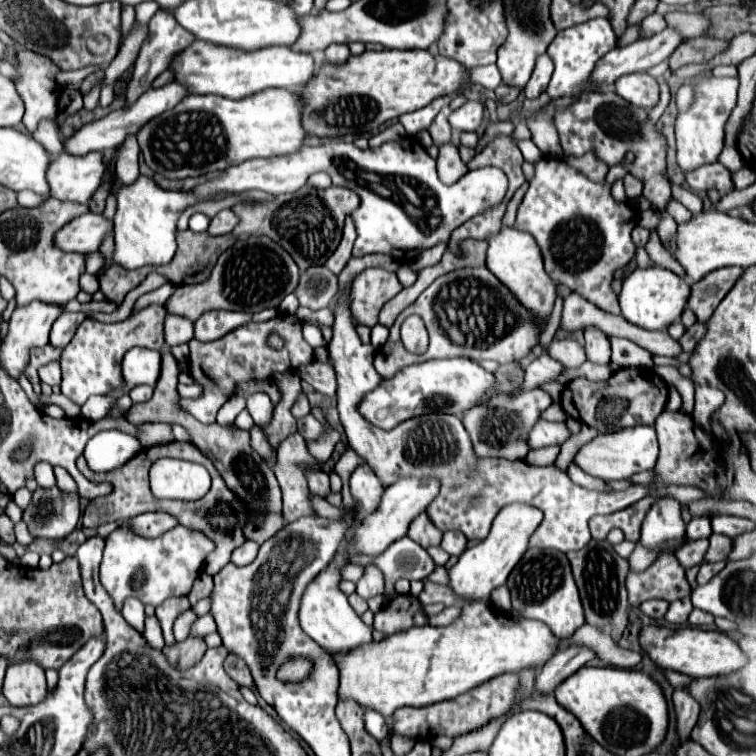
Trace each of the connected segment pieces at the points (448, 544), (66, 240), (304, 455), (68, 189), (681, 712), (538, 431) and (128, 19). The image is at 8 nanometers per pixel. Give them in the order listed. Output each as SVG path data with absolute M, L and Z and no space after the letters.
M446 531L442 545L440 545L448 555L462 555L462 551L468 547L468 541L462 533L458 531Z
M86 213L58 229L58 233L54 235L54 245L58 245L58 249L62 251L94 253L98 251L102 239L110 229L112 223L106 221L102 215Z
M294 433L286 441L282 441L280 453L278 453L278 463L274 467L274 473L278 477L278 483L280 483L282 495L284 495L286 523L292 523L304 515L314 515L310 499L308 499L310 491L306 485L306 475L298 467L298 463L310 463L312 467L322 469L322 463L318 463L308 453L304 437L300 433Z
M62 153L56 159L52 159L50 169L46 169L50 195L60 201L78 203L90 201L90 197L102 183L102 175L102 153L88 153L84 157Z
M676 689L672 693L672 703L674 703L674 713L676 713L676 733L678 733L678 743L686 741L690 737L692 727L696 725L700 707L698 703L690 697L688 691Z
M540 421L530 431L530 447L540 449L546 445L562 445L570 437L570 429L566 423L552 423L552 421Z
M122 5L121 9L121 20L122 20L122 36L121 43L127 37L130 28L134 24L135 21L135 9L130 5Z

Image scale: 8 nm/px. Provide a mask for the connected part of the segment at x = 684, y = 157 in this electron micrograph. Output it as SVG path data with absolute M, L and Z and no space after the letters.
M706 75L698 77L694 81L694 87L696 87L694 105L686 113L680 113L676 119L676 163L684 173L694 171L700 165L714 163L720 151L724 149L724 125L730 111L736 105L738 79L736 77L716 79L712 75Z

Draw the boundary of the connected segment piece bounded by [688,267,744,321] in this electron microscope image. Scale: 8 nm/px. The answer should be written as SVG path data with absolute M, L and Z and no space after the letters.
M722 267L714 273L708 273L698 283L692 285L692 295L688 299L688 307L696 313L698 321L708 321L724 299L724 295L734 287L738 277L742 275L742 267Z

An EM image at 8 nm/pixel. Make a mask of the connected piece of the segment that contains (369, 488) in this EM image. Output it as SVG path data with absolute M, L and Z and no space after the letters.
M366 463L354 469L350 477L350 491L352 491L352 497L362 505L366 513L372 513L378 507L380 497L384 493L382 481L376 477L376 473Z

